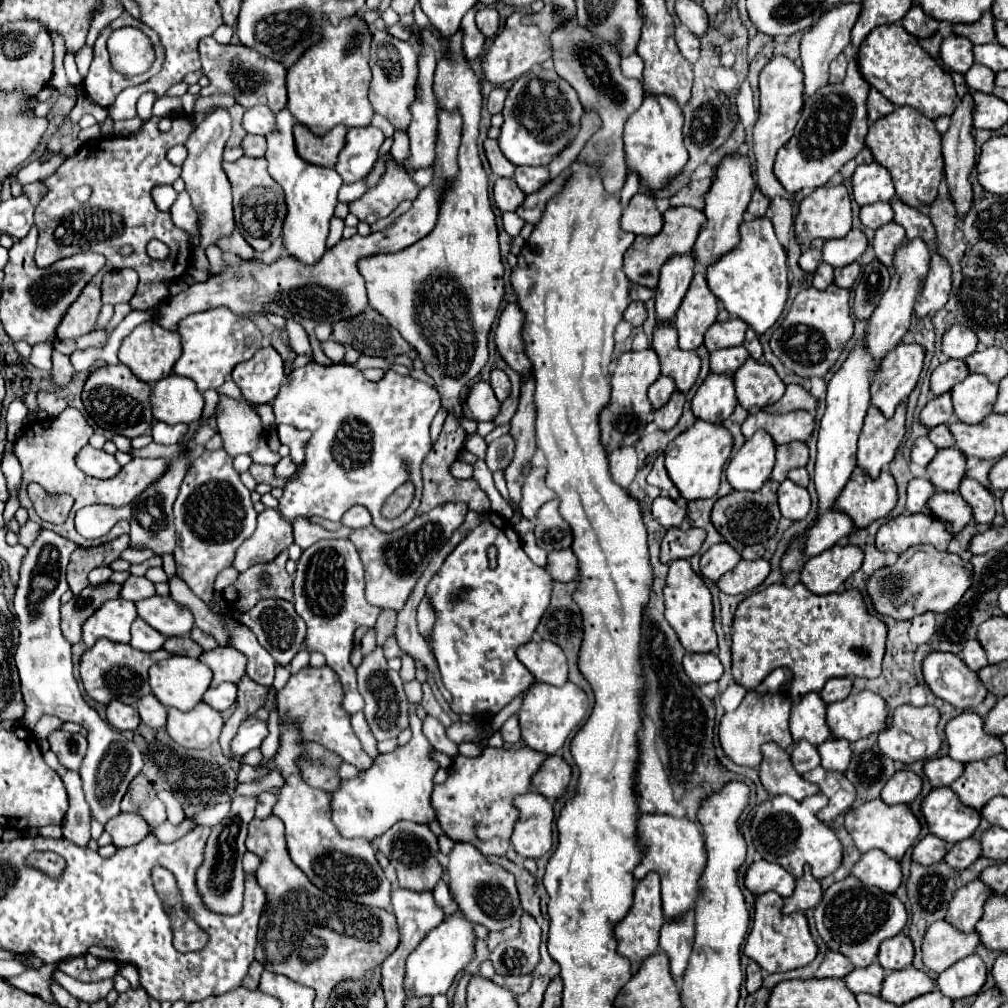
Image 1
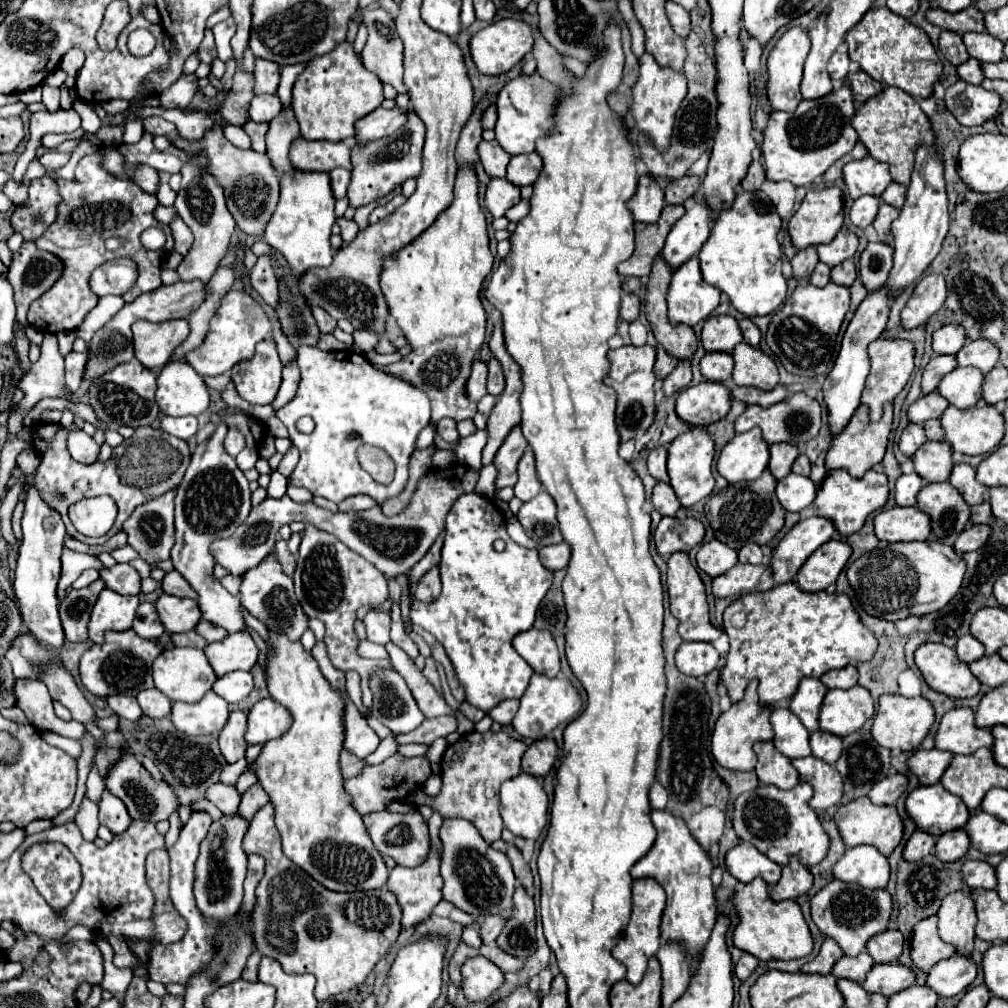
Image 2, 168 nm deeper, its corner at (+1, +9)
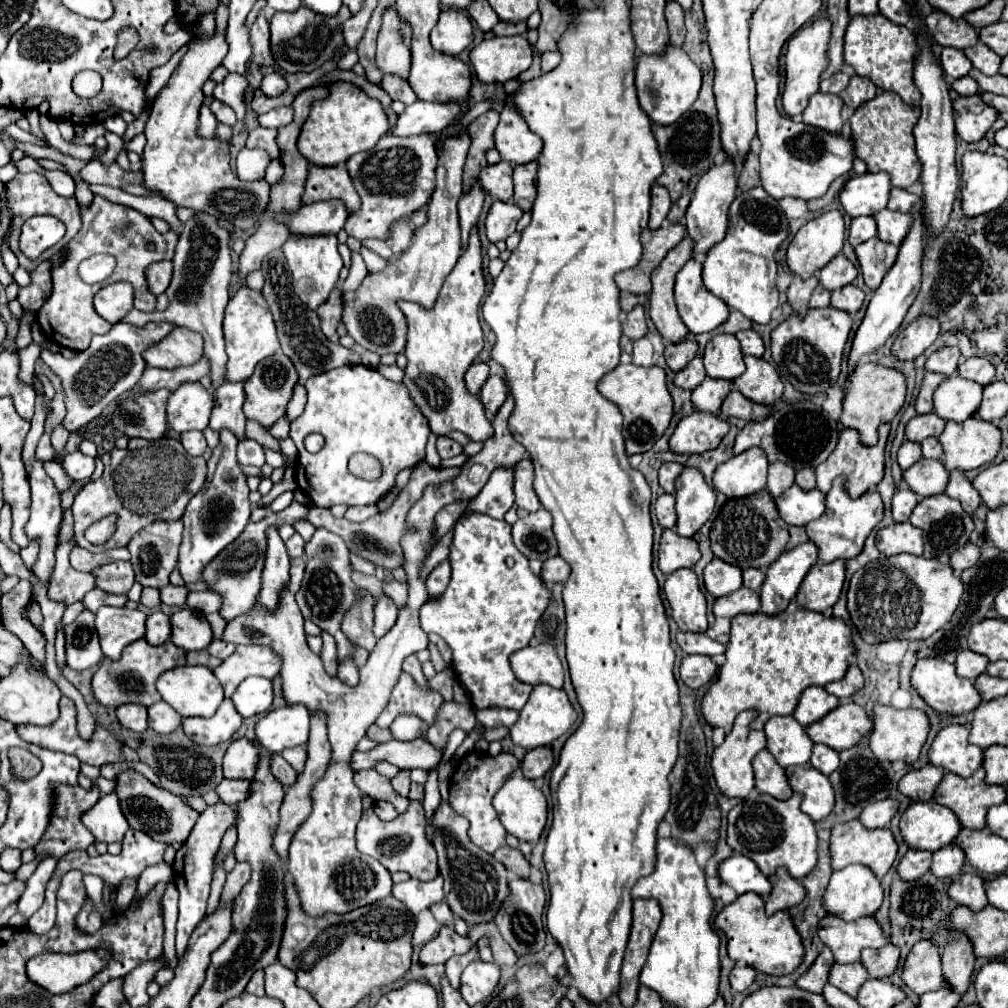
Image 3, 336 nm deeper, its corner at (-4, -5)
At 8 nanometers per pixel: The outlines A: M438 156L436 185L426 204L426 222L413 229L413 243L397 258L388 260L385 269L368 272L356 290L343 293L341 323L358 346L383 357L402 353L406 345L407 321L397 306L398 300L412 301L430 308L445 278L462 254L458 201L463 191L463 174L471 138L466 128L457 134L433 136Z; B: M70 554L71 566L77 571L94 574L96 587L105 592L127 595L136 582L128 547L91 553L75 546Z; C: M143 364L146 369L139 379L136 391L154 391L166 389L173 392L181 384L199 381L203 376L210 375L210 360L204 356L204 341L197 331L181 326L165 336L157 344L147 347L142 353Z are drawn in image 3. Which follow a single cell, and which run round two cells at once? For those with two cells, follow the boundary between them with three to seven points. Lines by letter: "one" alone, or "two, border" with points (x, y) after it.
A: one
B: two, border (129, 561), (116, 560), (104, 563), (91, 572)
C: two, border (203, 356), (189, 365), (178, 365), (170, 369), (146, 367)

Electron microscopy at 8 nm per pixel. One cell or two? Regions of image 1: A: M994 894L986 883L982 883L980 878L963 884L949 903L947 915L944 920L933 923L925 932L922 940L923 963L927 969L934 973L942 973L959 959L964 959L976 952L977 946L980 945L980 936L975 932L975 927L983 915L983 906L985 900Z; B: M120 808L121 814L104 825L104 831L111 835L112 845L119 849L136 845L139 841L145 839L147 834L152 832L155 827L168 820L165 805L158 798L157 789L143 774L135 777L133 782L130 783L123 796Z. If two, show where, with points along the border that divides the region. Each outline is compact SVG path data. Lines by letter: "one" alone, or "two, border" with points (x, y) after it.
A: two, border (943, 920), (950, 922), (961, 931), (974, 930)
B: two, border (122, 812), (136, 812), (152, 829)

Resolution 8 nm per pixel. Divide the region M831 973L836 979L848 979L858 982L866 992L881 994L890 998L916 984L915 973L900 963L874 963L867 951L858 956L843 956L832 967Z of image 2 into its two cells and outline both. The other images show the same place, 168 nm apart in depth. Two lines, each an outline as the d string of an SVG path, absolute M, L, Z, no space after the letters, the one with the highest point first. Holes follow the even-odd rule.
M867 951L854 957L844 955L843 958L840 958L840 961L836 961L831 973L836 979L848 979L862 985L874 964L874 960Z
M896 961L875 963L861 986L866 992L881 994L888 999L896 992L908 989L915 984L915 973Z

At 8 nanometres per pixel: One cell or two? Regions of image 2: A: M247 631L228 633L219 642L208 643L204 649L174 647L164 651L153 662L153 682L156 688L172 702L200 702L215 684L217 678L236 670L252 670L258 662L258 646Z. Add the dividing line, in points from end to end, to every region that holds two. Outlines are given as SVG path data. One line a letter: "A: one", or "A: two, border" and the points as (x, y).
A: two, border (203, 649), (207, 662), (217, 677)

